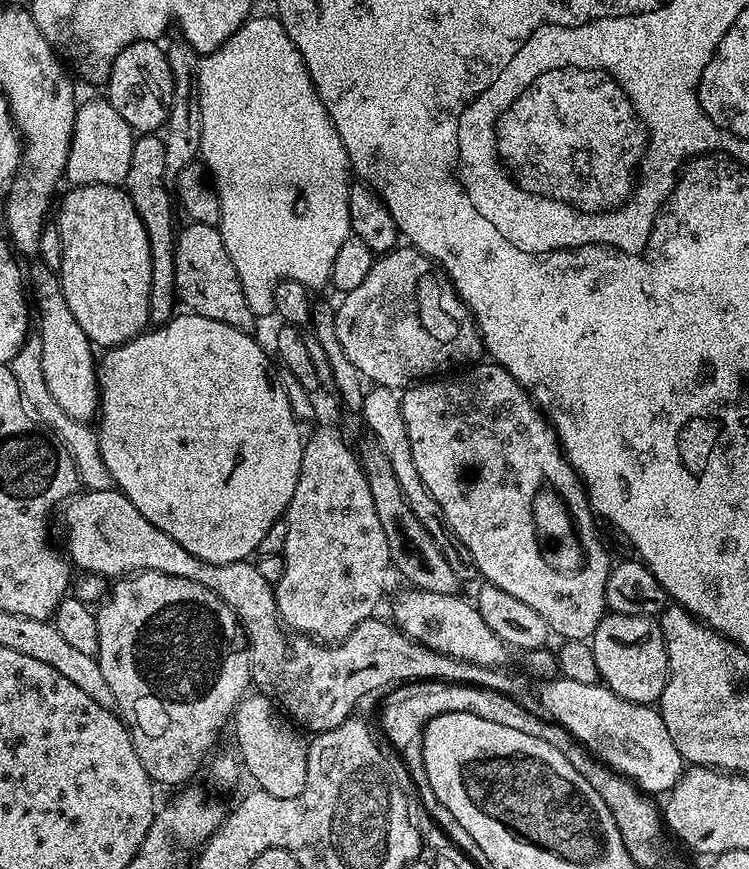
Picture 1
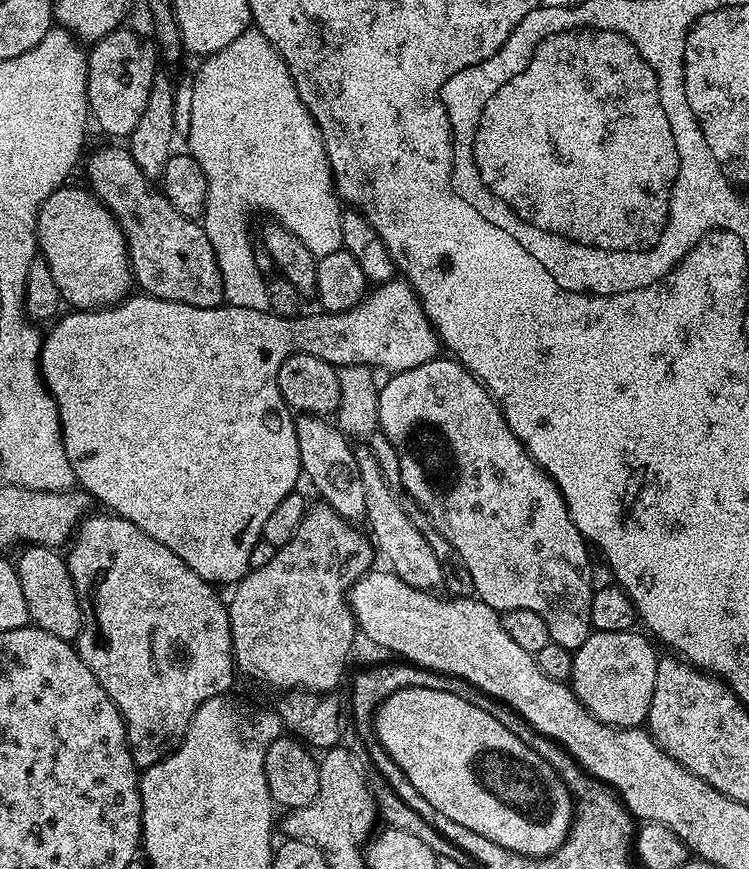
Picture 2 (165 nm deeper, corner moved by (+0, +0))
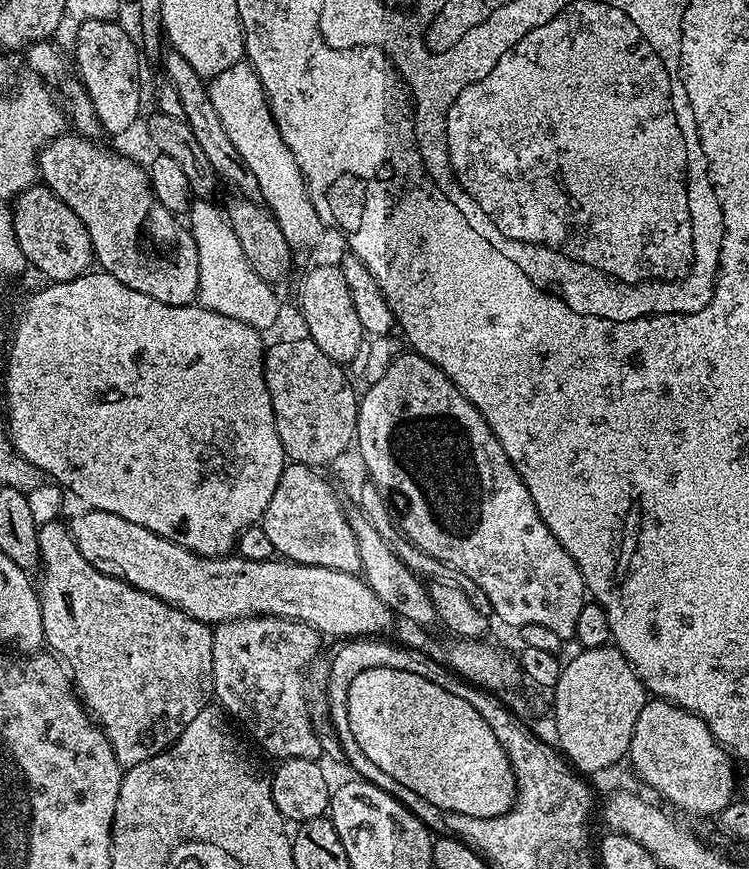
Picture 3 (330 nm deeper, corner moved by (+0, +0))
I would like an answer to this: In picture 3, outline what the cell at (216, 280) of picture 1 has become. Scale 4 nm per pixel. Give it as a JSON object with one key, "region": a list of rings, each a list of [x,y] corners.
{"region":[[[61,134],[55,140],[49,142],[38,157],[38,176],[45,188],[50,189],[59,200],[66,202],[66,206],[70,206],[70,210],[74,210],[74,214],[78,214],[78,218],[82,218],[82,226],[86,226],[86,234],[90,234],[90,242],[92,243],[92,255],[95,263],[99,265],[103,271],[108,272],[114,278],[118,278],[118,282],[122,282],[126,286],[130,286],[130,290],[138,290],[138,294],[147,294],[150,298],[155,298],[163,305],[182,306],[193,303],[198,294],[198,246],[194,246],[194,238],[191,231],[183,223],[180,224],[177,217],[170,211],[166,210],[166,206],[162,206],[162,202],[158,202],[158,198],[152,189],[152,183],[148,177],[145,165],[142,163],[135,164],[128,156],[123,156],[120,152],[111,152],[108,148],[96,144],[95,139],[79,134]]]}

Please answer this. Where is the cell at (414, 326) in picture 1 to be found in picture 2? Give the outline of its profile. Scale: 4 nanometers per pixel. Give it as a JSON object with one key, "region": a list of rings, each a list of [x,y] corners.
{"region":[[[403,278],[373,287],[364,299],[359,300],[350,310],[320,310],[317,313],[317,316],[299,314],[280,317],[271,311],[246,310],[233,304],[200,309],[198,306],[184,305],[178,301],[159,300],[158,297],[147,294],[129,295],[111,308],[68,310],[66,314],[64,312],[52,325],[57,324],[46,332],[40,345],[40,377],[44,379],[44,385],[48,387],[49,394],[58,406],[62,442],[66,458],[70,458],[70,470],[74,470],[76,475],[76,484],[87,492],[93,501],[101,500],[108,507],[105,509],[109,513],[134,522],[134,526],[150,534],[150,538],[174,550],[174,554],[178,554],[178,558],[182,558],[182,562],[186,562],[186,566],[190,566],[194,574],[198,574],[209,584],[235,585],[250,571],[250,550],[254,550],[256,543],[262,539],[266,518],[270,518],[270,514],[278,507],[278,502],[282,502],[282,498],[297,491],[296,483],[302,480],[294,413],[278,390],[278,370],[282,362],[286,362],[291,353],[300,352],[320,358],[335,368],[366,365],[373,370],[389,368],[387,371],[395,374],[437,359],[439,352],[436,351],[441,351],[442,348],[436,331],[432,329],[432,323],[428,321],[428,315],[424,312],[424,307],[420,305],[420,297],[412,289],[412,285]]]}

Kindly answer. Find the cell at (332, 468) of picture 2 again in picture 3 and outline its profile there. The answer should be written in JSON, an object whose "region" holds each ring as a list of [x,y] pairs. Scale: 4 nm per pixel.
{"region":[[[359,510],[353,511],[349,515],[350,530],[354,530],[354,538],[358,538],[358,556],[360,558],[360,572],[363,580],[382,598],[382,602],[397,617],[409,620],[412,624],[436,624],[437,616],[434,602],[431,600],[429,589],[421,577],[413,574],[411,570],[382,542],[382,536],[378,530],[374,530],[374,525],[362,515]]]}

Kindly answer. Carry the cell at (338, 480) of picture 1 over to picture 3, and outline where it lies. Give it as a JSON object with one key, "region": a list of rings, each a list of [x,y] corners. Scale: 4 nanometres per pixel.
{"region":[[[244,616],[241,620],[227,620],[225,624],[212,628],[212,686],[215,699],[233,721],[241,720],[245,728],[243,731],[248,731],[270,755],[277,756],[277,761],[321,759],[304,688],[304,667],[319,654],[320,640],[321,633],[314,631],[310,625],[301,620],[277,616]]]}

